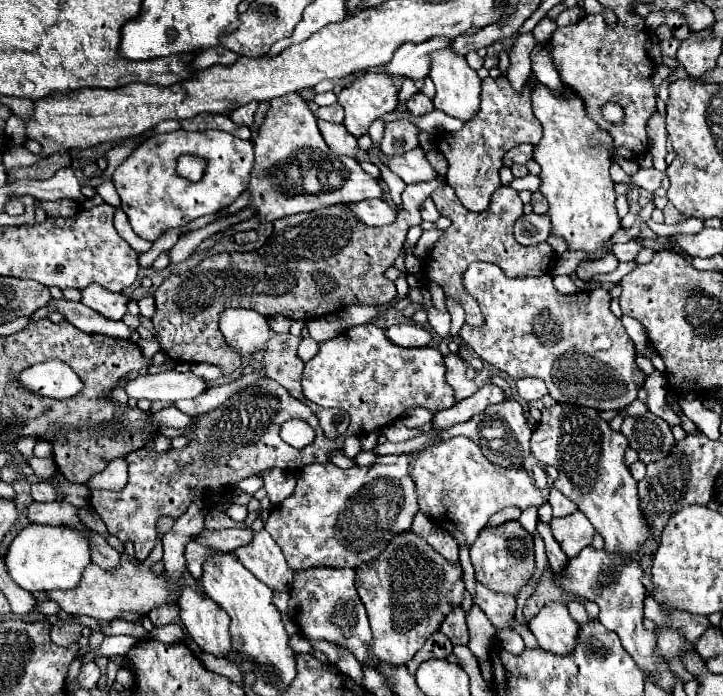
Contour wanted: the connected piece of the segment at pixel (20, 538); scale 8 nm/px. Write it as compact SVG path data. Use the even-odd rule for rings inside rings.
M28 524L8 546L6 566L10 578L28 592L70 590L82 578L84 568L90 564L90 536L70 526Z

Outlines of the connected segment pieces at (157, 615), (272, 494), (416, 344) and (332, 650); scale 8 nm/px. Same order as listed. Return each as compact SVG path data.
M162 606L162 608L156 608L156 610L152 610L150 614L148 614L148 618L150 618L150 622L154 624L154 626L164 626L164 624L170 624L170 622L176 622L178 620L178 608L174 608L174 606Z
M272 468L270 472L262 472L260 478L264 480L264 488L268 492L270 502L276 506L286 500L296 486L296 476L290 472L282 472L280 468Z
M396 324L386 330L386 336L404 348L420 348L430 344L430 332L424 326L414 324Z
M308 640L308 642L310 642L312 648L322 650L322 652L330 658L332 664L336 664L336 660L338 660L338 648L336 648L336 646L332 646L330 642L322 642L322 640L318 640L318 642L316 642L316 640Z

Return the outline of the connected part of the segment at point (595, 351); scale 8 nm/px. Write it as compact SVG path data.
M474 262L470 264L470 268L466 270L464 274L464 286L466 290L478 300L480 304L480 310L482 310L482 316L484 316L484 324L480 328L470 328L470 324L464 322L464 326L460 328L460 338L484 360L488 362L490 366L506 372L508 376L512 376L514 380L518 378L526 378L526 376L534 376L534 378L540 378L546 382L548 390L550 390L550 396L556 400L556 402L564 402L564 404L578 404L578 406L588 406L588 408L594 408L594 410L622 410L624 406L628 406L630 402L636 400L638 396L638 388L640 388L640 382L646 378L644 372L636 366L634 358L636 358L636 350L634 350L634 342L630 340L630 336L626 334L620 318L616 318L612 312L610 312L610 292L604 290L604 288L596 288L596 290L588 290L588 292L574 292L574 294L560 294L554 284L552 284L552 276L544 274L544 276L538 276L538 278L508 278L496 264L488 264L488 262Z

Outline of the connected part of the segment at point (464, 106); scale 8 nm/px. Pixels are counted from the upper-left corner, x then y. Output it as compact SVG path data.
M444 48L444 50L438 50L430 56L430 78L436 86L436 96L434 96L434 108L436 110L442 110L444 114L448 116L454 116L462 122L468 122L472 120L478 110L480 110L480 84L482 80L478 78L478 74L474 70L468 68L466 60L458 54L452 52L452 48Z

